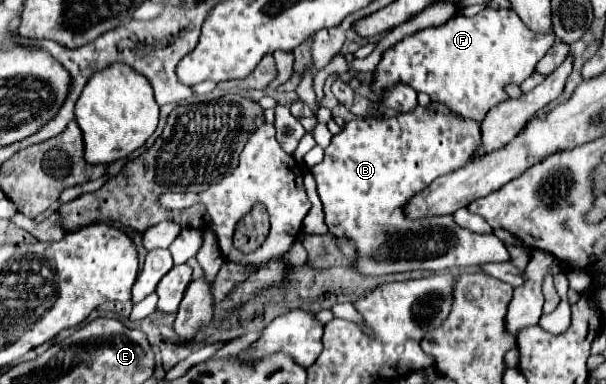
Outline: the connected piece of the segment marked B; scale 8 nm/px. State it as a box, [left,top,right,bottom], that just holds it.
[311,101,509,277]

